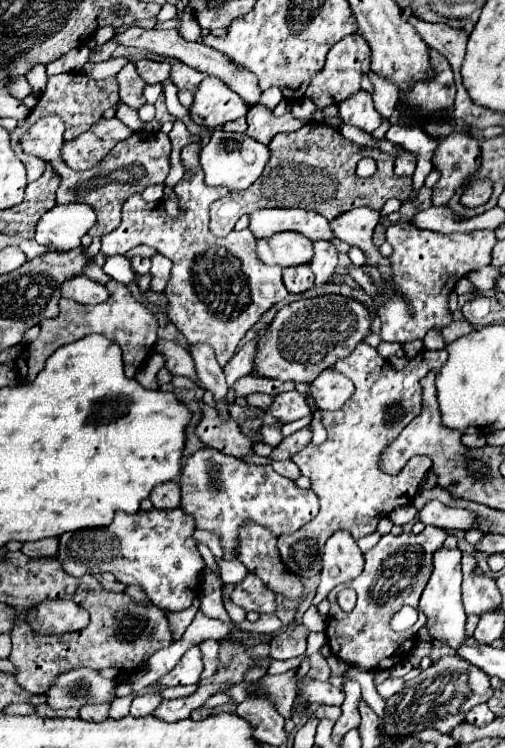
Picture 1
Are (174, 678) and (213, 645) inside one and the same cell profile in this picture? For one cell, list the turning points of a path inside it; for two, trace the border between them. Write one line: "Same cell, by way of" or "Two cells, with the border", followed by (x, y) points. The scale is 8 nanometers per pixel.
Two cells, with the border (200, 644), (204, 664), (204, 670), (200, 677), (201, 680)

